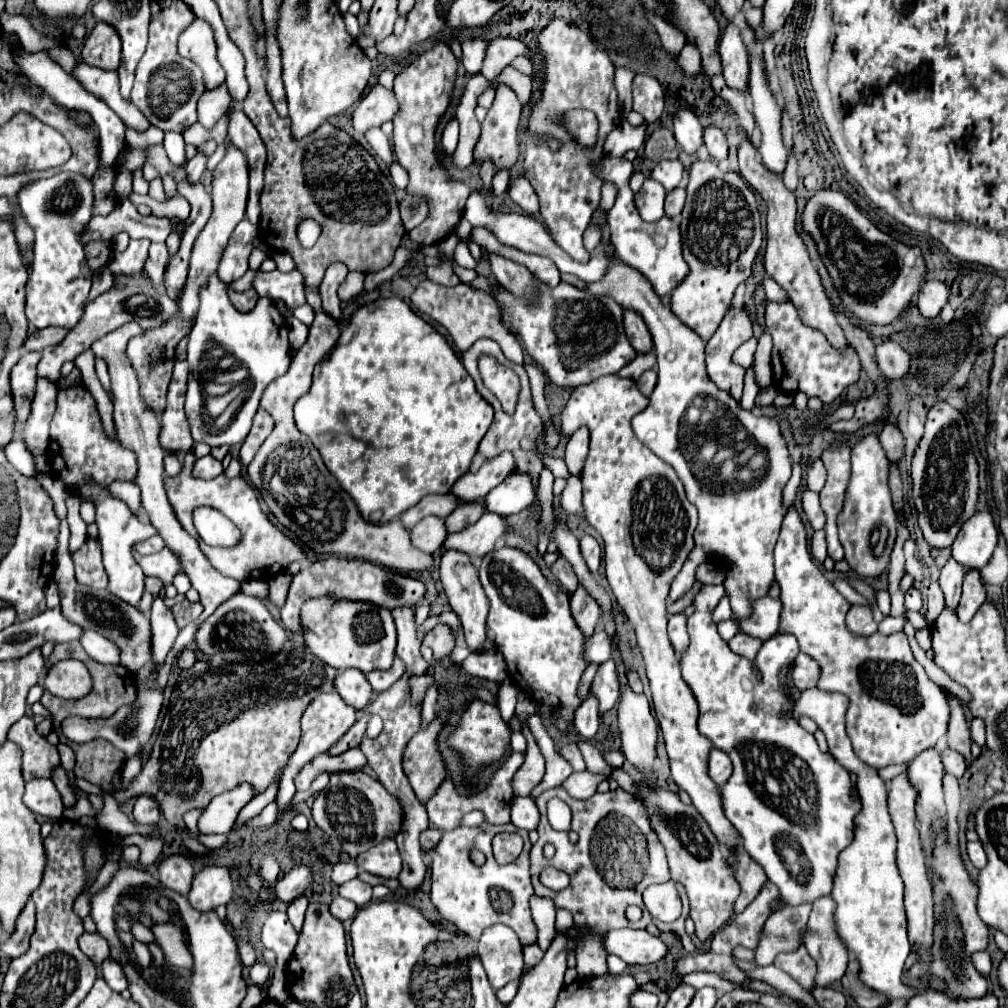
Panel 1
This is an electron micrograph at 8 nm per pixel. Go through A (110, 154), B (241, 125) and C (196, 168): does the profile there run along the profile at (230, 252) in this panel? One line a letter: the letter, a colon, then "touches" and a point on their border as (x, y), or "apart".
A: apart
B: touches (250, 222)
C: apart

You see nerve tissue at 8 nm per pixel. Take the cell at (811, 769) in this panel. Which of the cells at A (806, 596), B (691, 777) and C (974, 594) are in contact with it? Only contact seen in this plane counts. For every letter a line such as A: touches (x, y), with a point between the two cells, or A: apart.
A: touches (793, 636)
B: touches (696, 703)
C: apart

